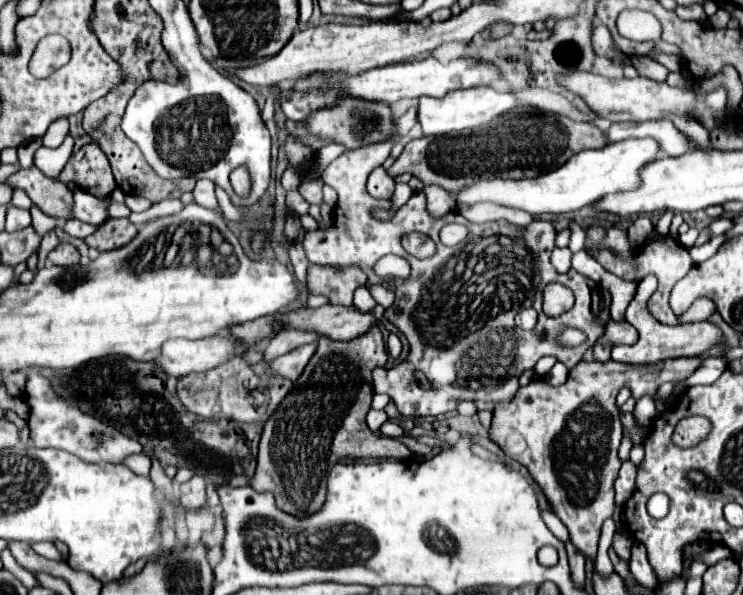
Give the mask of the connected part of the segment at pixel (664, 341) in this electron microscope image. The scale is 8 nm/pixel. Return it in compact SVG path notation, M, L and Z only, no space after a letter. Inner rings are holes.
M647 275L637 285L637 295L635 295L635 299L629 303L629 307L625 311L625 321L631 323L639 331L639 341L635 345L617 345L617 347L613 347L611 357L615 361L633 363L633 365L649 365L649 363L657 363L657 361L671 359L671 357L695 357L695 355L703 355L705 351L709 351L713 347L723 347L727 343L723 331L715 323L711 323L711 321L683 323L679 327L671 327L671 325L663 325L657 319L653 319L653 315L649 315L649 311L647 311L647 299L657 289L657 282L658 280L655 275Z

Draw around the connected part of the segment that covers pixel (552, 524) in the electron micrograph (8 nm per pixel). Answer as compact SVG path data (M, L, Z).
M543 511L543 519L547 521L547 527L563 541L563 543L567 543L567 541L571 541L569 539L569 531L567 531L567 527L555 517L555 513L551 513L551 511Z

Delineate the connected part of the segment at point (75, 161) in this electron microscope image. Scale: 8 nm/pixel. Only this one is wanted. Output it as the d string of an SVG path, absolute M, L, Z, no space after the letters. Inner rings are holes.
M87 143L75 151L61 171L59 179L63 183L75 183L81 191L97 199L107 199L117 187L109 161L97 143Z

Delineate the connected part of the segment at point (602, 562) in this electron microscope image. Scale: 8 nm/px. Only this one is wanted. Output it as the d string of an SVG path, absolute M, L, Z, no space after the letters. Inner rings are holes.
M599 549L599 555L597 555L597 571L599 571L601 575L609 575L609 573L613 571L613 565L611 565L611 561L609 561L609 555L607 555L607 551L603 551L603 549Z

